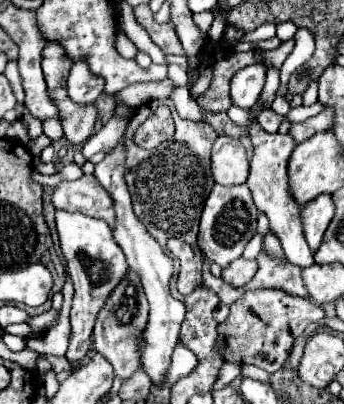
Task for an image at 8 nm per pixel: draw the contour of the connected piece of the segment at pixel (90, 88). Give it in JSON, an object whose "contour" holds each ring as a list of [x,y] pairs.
{"contour":[[[76,61],[70,69],[66,89],[68,89],[68,97],[74,103],[88,105],[94,103],[102,93],[102,81],[98,81],[98,77],[90,77],[90,69],[86,69],[82,61]]]}

